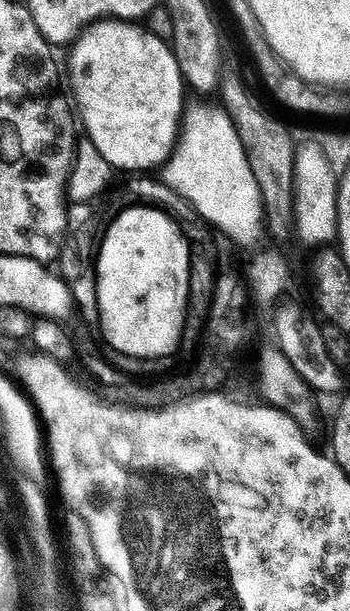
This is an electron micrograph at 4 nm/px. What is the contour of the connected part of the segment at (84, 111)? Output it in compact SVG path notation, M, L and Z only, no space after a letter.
M104 18L83 27L70 43L70 50L67 62L65 58L65 74L71 77L69 94L82 133L83 130L87 133L84 134L86 141L91 142L116 171L149 172L155 164L162 165L170 157L170 150L178 137L185 91L183 74L170 45L134 21Z

